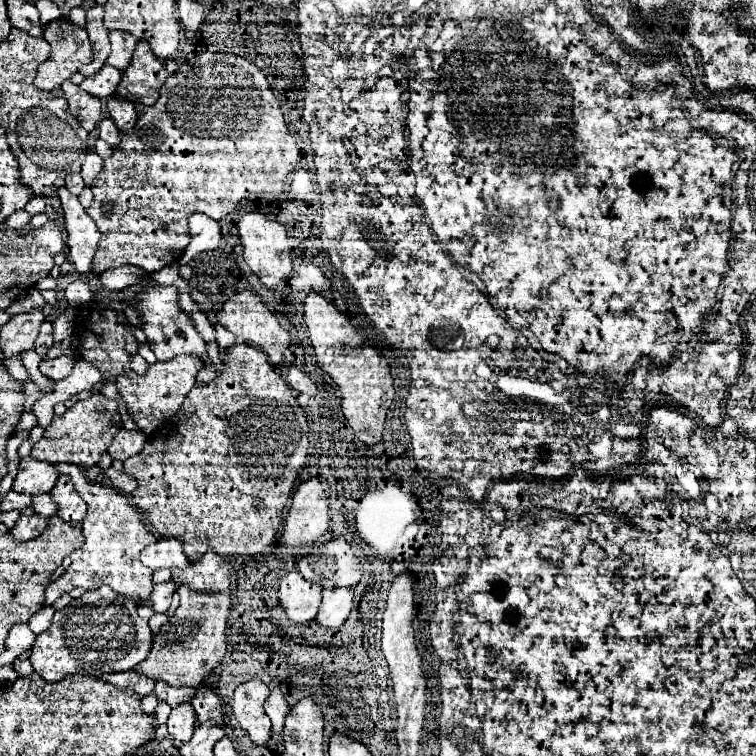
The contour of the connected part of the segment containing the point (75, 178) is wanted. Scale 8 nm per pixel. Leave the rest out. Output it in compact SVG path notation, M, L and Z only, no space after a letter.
M70 173L70 175L66 175L66 187L68 187L70 193L80 195L80 191L84 189L84 179L82 179L82 175L80 175L80 173Z

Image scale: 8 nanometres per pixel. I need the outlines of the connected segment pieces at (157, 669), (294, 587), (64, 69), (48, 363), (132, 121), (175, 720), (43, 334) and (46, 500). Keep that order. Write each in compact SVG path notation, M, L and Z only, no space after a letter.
M186 585L177 589L179 605L170 619L170 623L162 625L154 635L150 655L136 665L136 673L144 677L152 677L154 681L166 681L172 687L198 687L206 681L206 677L222 663L228 641L226 641L226 619L230 611L230 593L196 593Z
M292 571L282 579L278 589L278 599L286 615L294 623L306 623L316 617L322 599L320 591L322 587L318 583L306 581L304 577L300 577L298 571Z
M60 17L60 19L54 19L50 21L46 27L44 27L44 39L50 43L52 47L52 53L48 57L48 61L44 61L40 67L38 67L38 73L36 73L36 79L34 79L34 85L38 89L44 89L44 91L50 91L50 89L58 89L62 85L62 81L66 81L72 73L76 73L82 65L86 65L88 61L92 61L92 47L90 47L90 41L88 41L88 33L84 27L78 27L74 21L70 21L68 17Z
M64 355L56 357L56 359L42 359L40 361L40 371L46 377L50 377L50 379L60 381L60 379L64 379L64 377L70 375L74 361L76 361L74 357L64 357Z
M112 97L106 107L108 107L108 115L112 117L112 121L116 123L116 127L120 131L130 133L134 129L134 125L136 125L136 109L134 109L132 101Z
M182 703L182 705L174 707L166 725L168 725L168 733L172 737L172 743L176 747L182 747L192 737L192 731L196 727L196 715L192 713L192 705Z
M44 321L42 329L40 329L40 335L38 335L38 339L36 339L34 351L36 351L38 355L42 355L42 357L44 357L52 345L54 345L54 337L52 337L52 323L50 323L50 321Z
M38 494L33 496L33 509L44 518L53 517L56 515L56 511L58 511L58 507L50 494Z

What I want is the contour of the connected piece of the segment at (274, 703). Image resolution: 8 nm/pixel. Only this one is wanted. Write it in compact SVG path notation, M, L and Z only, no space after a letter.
M274 689L266 701L266 713L272 721L272 737L280 739L280 733L284 729L284 717L288 715L288 703L282 697L282 693L278 689Z

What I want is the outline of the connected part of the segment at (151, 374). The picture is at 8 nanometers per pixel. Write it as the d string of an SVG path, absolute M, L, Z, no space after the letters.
M174 357L172 361L156 361L148 367L146 373L122 373L116 377L116 387L126 401L128 413L138 423L144 433L152 433L164 421L168 421L182 405L184 397L196 385L196 375L202 369L202 361L198 357Z

